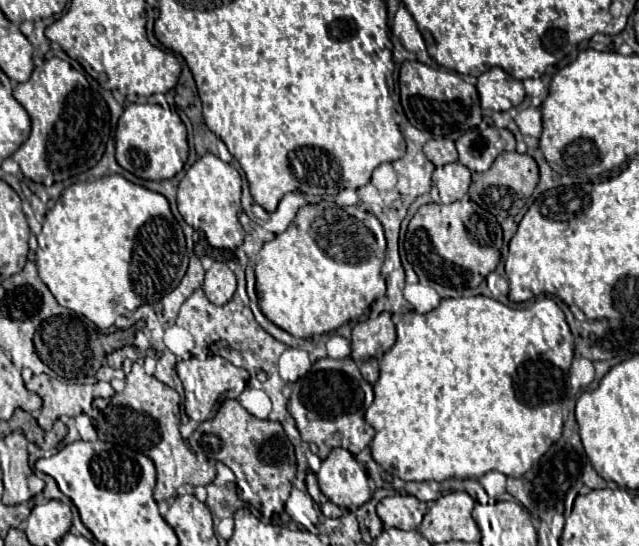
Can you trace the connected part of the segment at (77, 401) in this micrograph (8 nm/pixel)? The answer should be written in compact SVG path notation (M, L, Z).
M19 368L22 374L24 383L27 383L27 388L35 394L41 396L43 400L43 408L37 416L37 422L43 430L51 430L53 422L59 418L59 416L77 416L77 414L83 414L88 412L95 398L109 398L114 395L115 391L109 382L98 381L94 384L83 384L76 382L76 380L65 380L65 378L55 373L55 376L49 374L35 374L31 368Z

